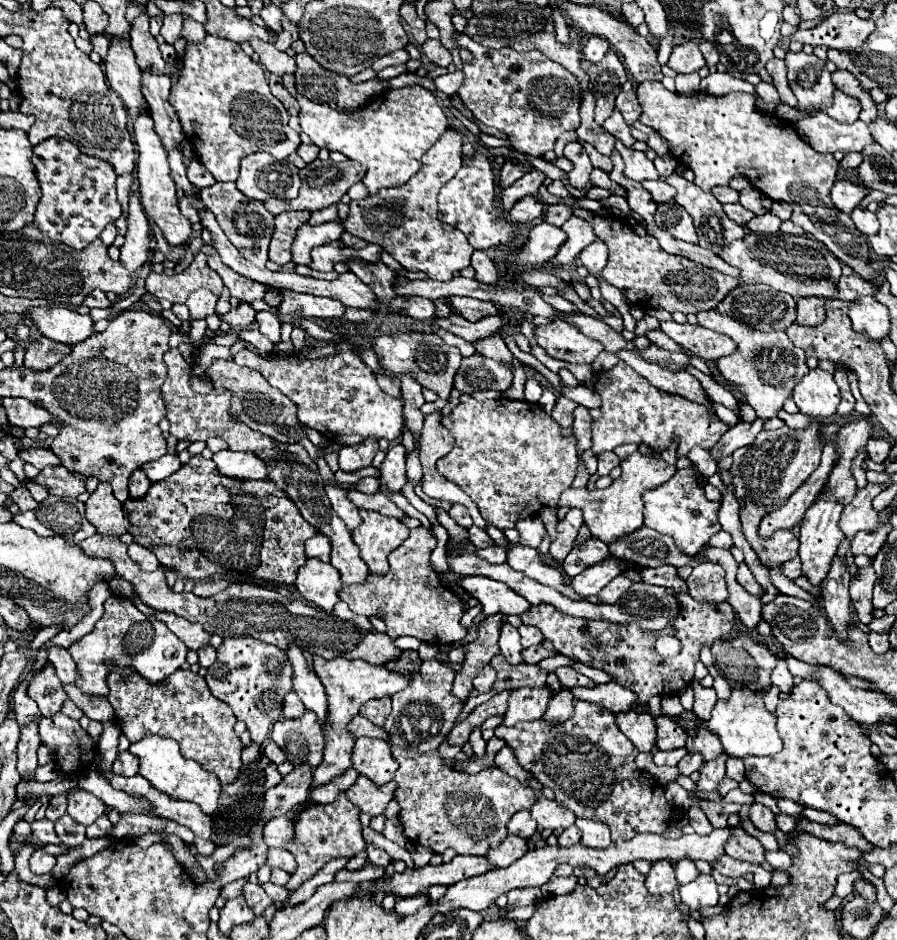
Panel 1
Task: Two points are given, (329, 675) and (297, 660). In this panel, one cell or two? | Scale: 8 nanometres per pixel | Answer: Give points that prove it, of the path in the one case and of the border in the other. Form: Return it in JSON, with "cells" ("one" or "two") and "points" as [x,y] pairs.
{"cells":"two","points":[[314,671],[317,672],[317,676],[320,678],[321,684],[324,686],[325,696],[327,696],[328,702],[328,716],[323,726]]}

